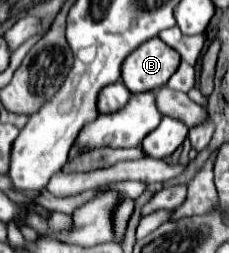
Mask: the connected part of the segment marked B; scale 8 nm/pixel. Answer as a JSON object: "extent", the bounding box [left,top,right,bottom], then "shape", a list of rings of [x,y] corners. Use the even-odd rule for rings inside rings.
{"extent":[121,38,179,94],"shape":[[[151,38],[125,58],[121,64],[121,80],[133,94],[165,86],[177,70],[179,60],[179,54],[171,46],[159,38]]]}

